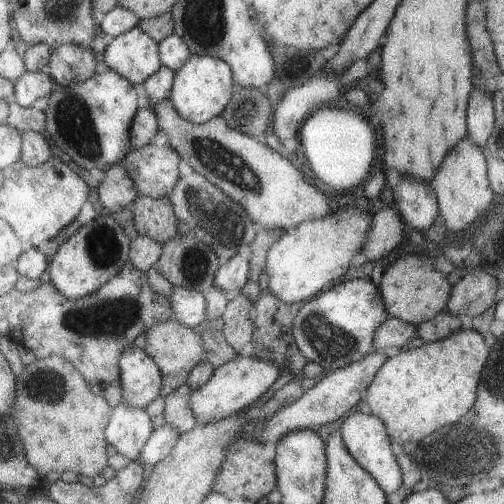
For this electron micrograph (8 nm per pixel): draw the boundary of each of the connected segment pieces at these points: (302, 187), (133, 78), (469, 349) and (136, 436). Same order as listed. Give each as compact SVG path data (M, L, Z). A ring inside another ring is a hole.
M169 98L150 104L157 116L158 126L168 135L169 145L179 157L204 176L234 202L238 202L258 227L267 229L296 228L300 222L322 218L328 214L326 196L310 186L300 170L296 170L286 158L270 150L265 144L258 144L255 137L234 130L220 115L205 123L184 120Z
M137 26L115 36L102 58L112 71L133 85L144 82L161 67L158 43Z
M472 329L454 331L446 338L424 343L420 347L406 351L391 352L386 362L380 367L370 386L362 393L361 399L370 407L370 415L376 415L385 424L389 439L392 443L418 444L428 434L444 428L448 424L458 422L468 414L472 404L476 402L477 390L482 369L489 359L489 346L486 346L485 335Z
M120 401L112 411L106 425L105 437L108 444L134 461L153 433L152 419L145 409L137 409Z

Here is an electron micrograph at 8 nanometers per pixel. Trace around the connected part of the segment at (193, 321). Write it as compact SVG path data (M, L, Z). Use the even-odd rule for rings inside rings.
M172 287L168 301L173 312L172 318L187 327L197 328L207 320L205 315L205 293L184 287Z

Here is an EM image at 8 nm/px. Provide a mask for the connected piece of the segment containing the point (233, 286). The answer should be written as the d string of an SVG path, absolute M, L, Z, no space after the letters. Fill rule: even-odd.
M246 251L229 259L215 272L213 286L229 293L238 293L249 279L249 259Z

